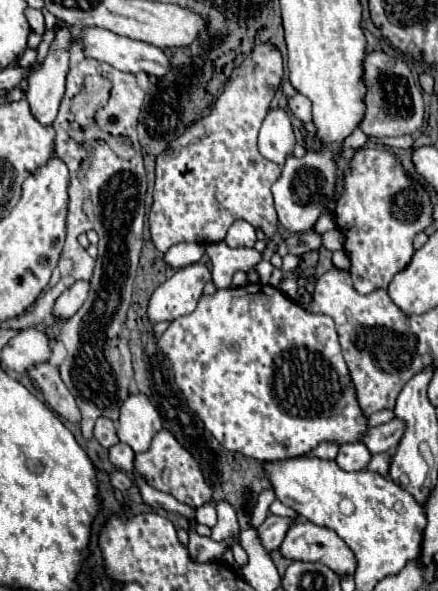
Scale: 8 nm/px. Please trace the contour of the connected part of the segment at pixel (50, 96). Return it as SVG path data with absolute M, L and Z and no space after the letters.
M55 22L55 38L49 46L47 58L39 70L29 76L27 100L31 104L33 116L49 126L57 116L59 102L65 92L65 76L69 70L69 48L71 32L63 22Z

